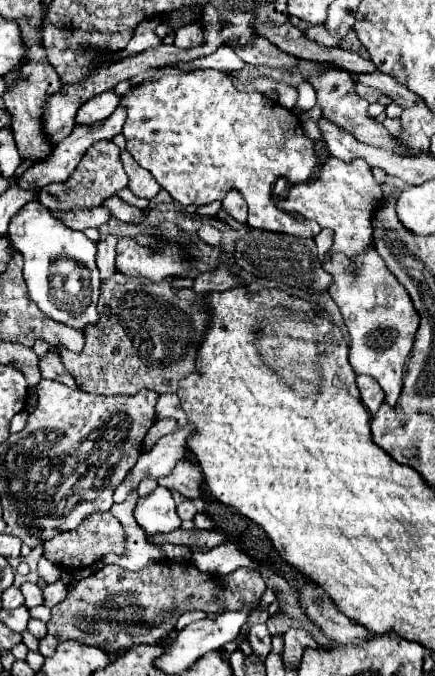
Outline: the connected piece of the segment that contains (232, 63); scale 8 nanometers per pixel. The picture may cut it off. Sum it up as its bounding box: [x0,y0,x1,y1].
[172,46,244,72]

